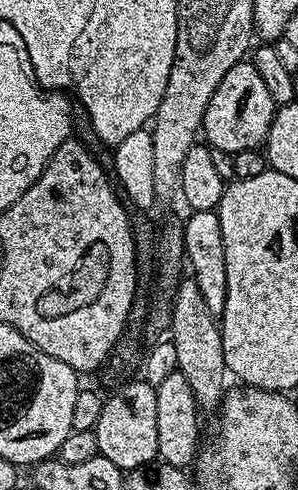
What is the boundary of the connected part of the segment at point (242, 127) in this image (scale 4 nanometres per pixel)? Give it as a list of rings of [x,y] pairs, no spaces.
[[[244,59],[232,67],[224,79],[220,79],[220,87],[216,87],[206,108],[201,132],[211,149],[219,149],[231,155],[249,149],[262,149],[272,127],[275,108],[272,95],[268,95],[268,87],[264,87],[264,79],[260,79],[256,67]]]

